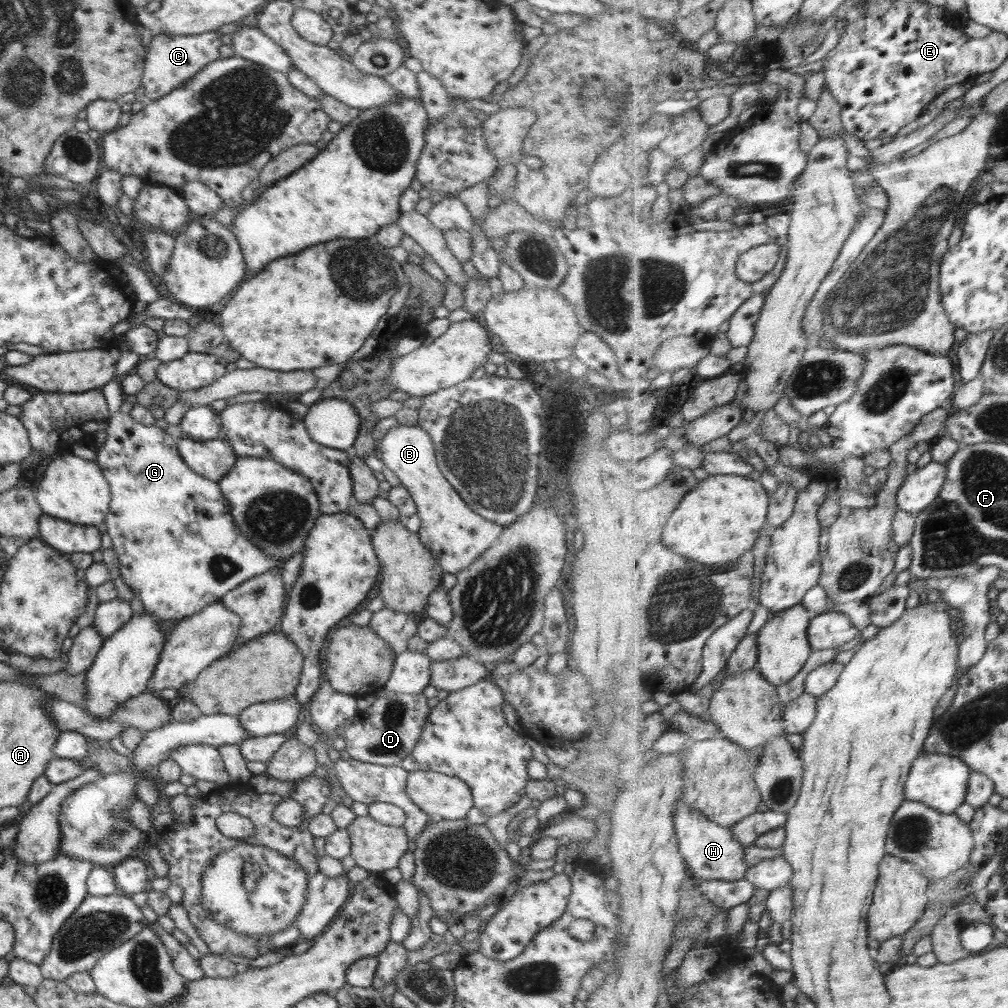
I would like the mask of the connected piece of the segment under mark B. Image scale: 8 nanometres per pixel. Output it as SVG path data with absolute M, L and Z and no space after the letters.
M417 425L391 428L378 441L377 456L410 493L421 520L417 532L420 542L435 556L445 573L458 574L499 540L503 525L493 523L474 512L438 468L430 435Z

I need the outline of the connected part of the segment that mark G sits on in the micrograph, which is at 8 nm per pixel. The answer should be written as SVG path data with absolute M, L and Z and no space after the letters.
M113 379L101 387L104 398L106 399L109 409L110 419L107 431L107 440L96 452L96 462L103 471L105 479L108 481L111 499L109 504L109 511L105 514L106 532L112 539L112 548L116 551L117 558L120 561L120 577L133 591L133 596L139 598L144 605L145 613L150 616L156 616L158 620L167 622L169 624L178 622L184 617L192 616L198 613L204 606L220 602L222 597L245 580L250 580L253 576L264 574L271 568L282 568L284 562L279 562L278 559L273 559L267 555L261 548L258 548L253 542L250 542L245 534L242 534L233 523L232 518L228 516L228 504L225 496L219 488L219 484L213 480L208 480L204 476L197 475L179 455L177 447L178 439L172 438L168 435L165 429L157 425L146 426L141 422L136 422L129 414L120 413L120 405L123 404L126 395L124 394L120 381Z

